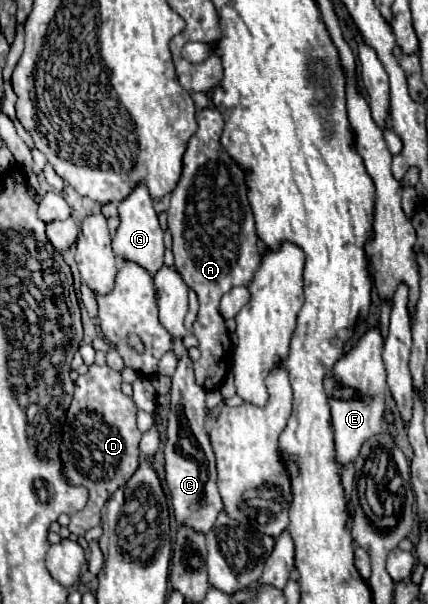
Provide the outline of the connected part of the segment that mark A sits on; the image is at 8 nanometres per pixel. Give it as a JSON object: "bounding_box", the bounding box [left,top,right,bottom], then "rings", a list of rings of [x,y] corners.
{"bounding_box":[168,107,262,391],"rings":[[[212,107],[198,111],[196,117],[198,131],[188,143],[182,177],[172,191],[168,227],[174,239],[174,269],[182,275],[182,281],[188,285],[188,289],[196,291],[200,303],[192,329],[200,341],[198,349],[202,353],[194,363],[196,383],[206,391],[214,391],[222,387],[228,375],[234,349],[224,325],[224,317],[218,311],[220,299],[232,287],[250,283],[250,279],[254,279],[254,271],[258,271],[262,257],[258,251],[254,217],[246,199],[244,171],[228,157],[228,153],[220,145],[224,119]]]}

